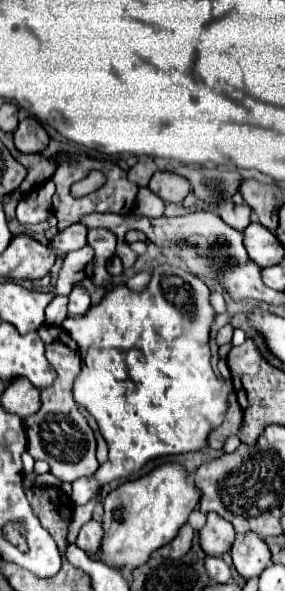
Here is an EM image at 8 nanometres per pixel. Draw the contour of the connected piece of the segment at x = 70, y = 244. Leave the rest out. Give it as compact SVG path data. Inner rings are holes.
M77 222L77 224L65 228L63 232L59 232L59 234L51 240L51 244L53 244L53 248L61 250L63 254L87 246L87 228L85 228L85 224Z

